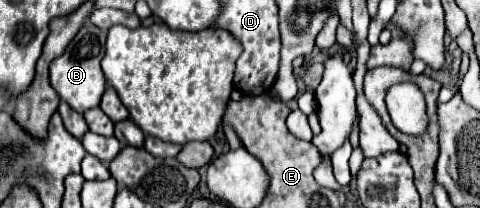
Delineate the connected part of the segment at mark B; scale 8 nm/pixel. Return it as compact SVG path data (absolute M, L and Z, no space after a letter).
M87 21L81 31L75 35L75 39L69 43L65 53L57 57L51 63L51 85L61 97L61 101L69 103L77 113L85 113L87 109L93 109L99 105L101 95L105 91L105 75L101 71L101 59L105 55L105 39L107 33L99 27L95 27L91 21Z

